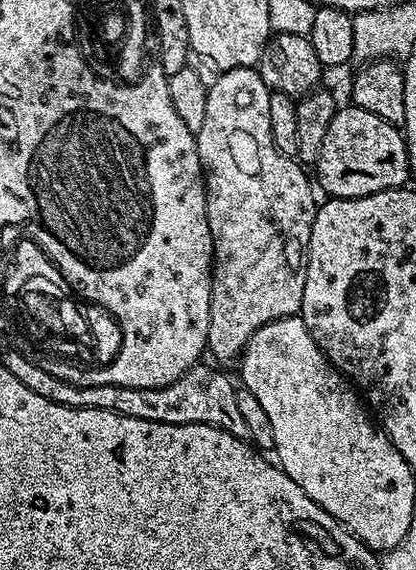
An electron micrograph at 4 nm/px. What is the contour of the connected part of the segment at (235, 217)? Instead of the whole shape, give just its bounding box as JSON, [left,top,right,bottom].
[195,66,317,363]

